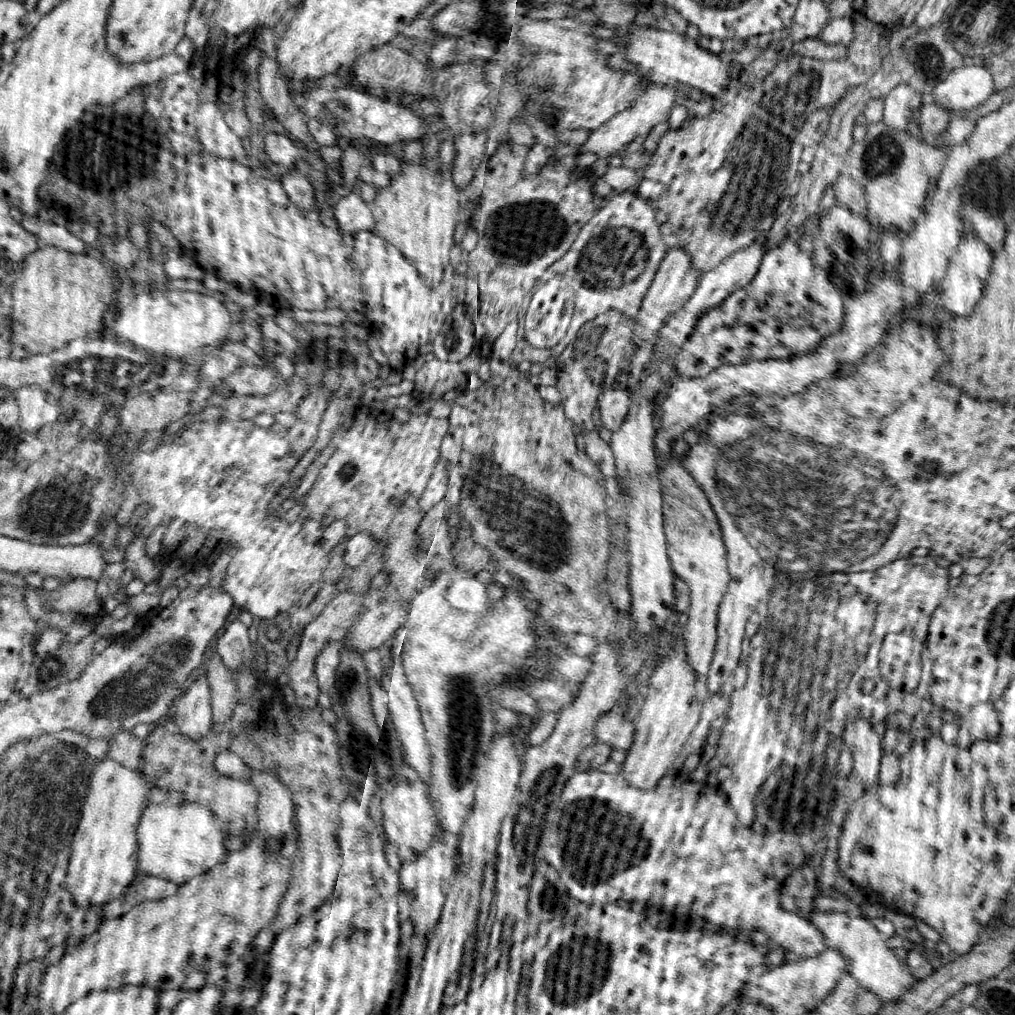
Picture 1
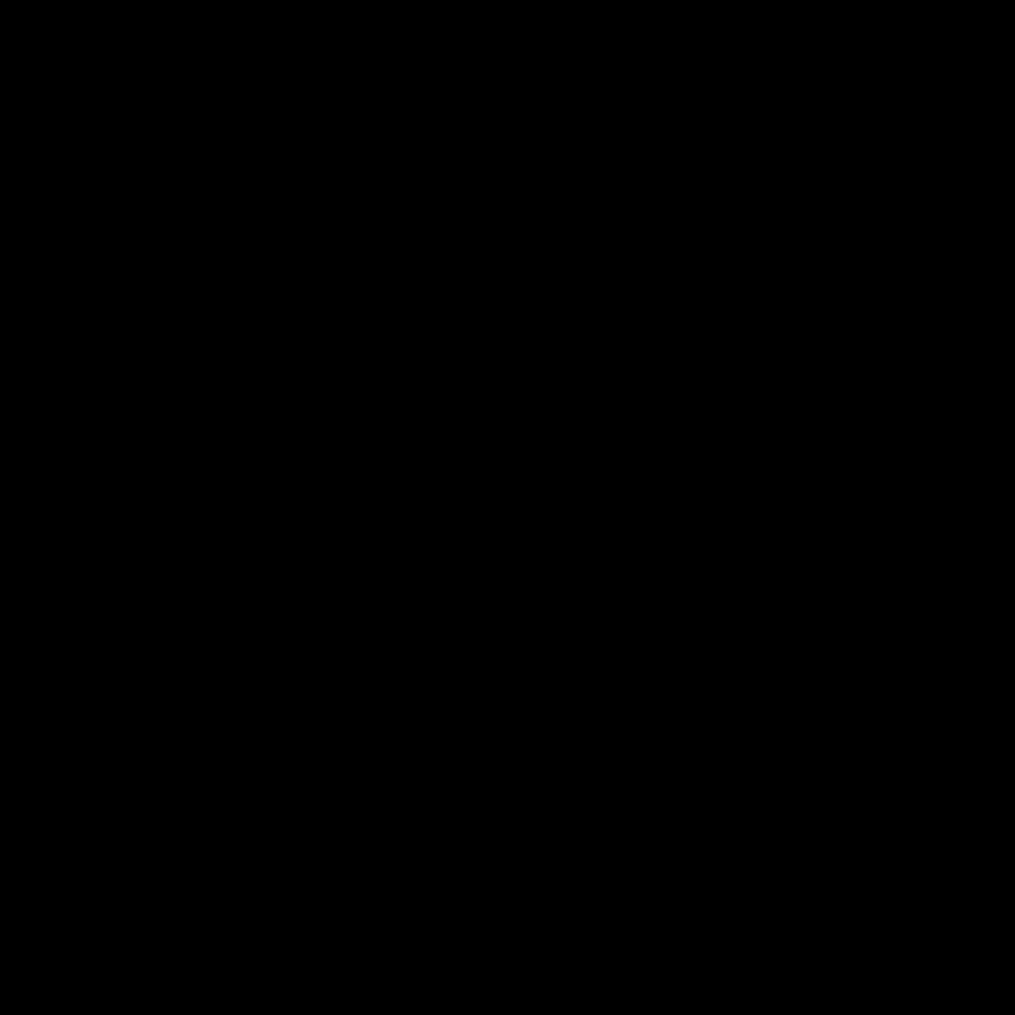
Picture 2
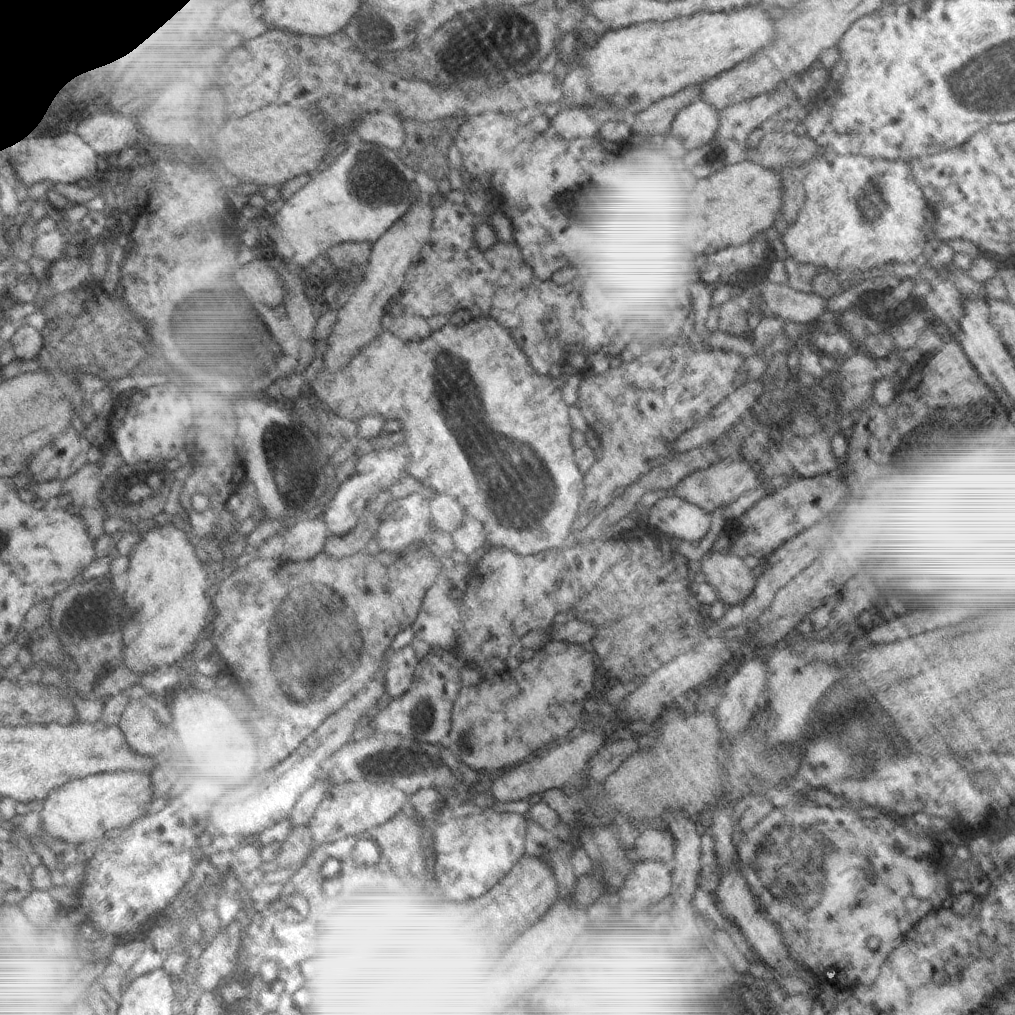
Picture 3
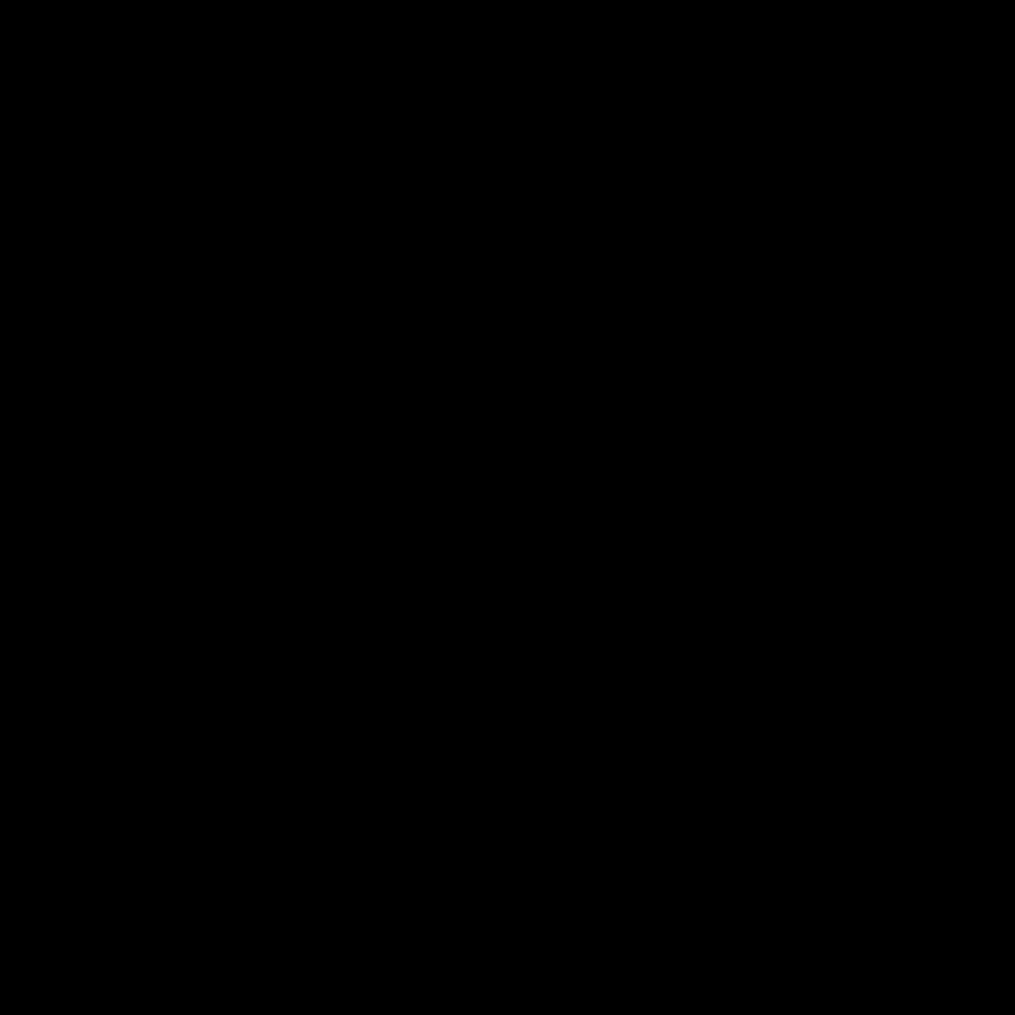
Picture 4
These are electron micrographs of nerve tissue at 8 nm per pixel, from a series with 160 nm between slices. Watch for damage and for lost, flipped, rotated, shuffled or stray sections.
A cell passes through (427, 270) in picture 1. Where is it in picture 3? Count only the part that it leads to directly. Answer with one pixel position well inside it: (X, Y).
(729, 207)

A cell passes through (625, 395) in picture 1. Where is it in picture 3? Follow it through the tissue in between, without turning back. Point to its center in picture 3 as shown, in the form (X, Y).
(731, 579)

